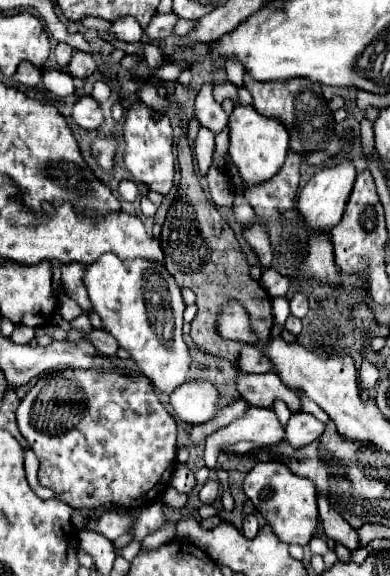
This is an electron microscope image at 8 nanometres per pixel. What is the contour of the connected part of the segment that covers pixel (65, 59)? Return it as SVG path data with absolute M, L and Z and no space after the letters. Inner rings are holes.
M59 42L59 44L57 44L57 48L55 48L57 64L59 64L61 68L67 68L67 64L69 64L71 56L73 56L73 48L71 48L69 44L65 44L65 42Z

